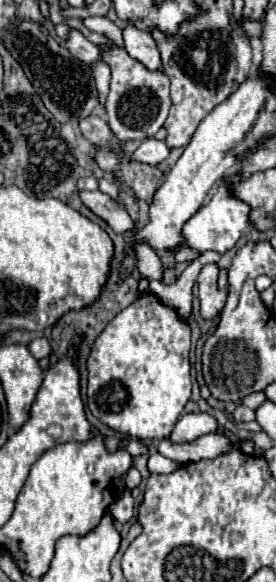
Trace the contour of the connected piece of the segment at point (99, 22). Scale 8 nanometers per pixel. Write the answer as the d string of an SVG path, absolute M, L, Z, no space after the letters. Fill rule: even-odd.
M89 16L89 18L83 18L83 24L93 30L93 32L99 32L99 34L105 34L109 36L111 40L115 40L117 46L123 46L123 40L121 40L121 28L115 26L111 20L103 18L103 16Z

